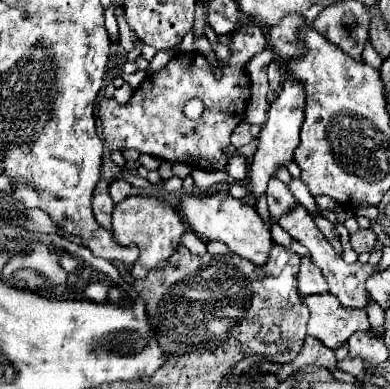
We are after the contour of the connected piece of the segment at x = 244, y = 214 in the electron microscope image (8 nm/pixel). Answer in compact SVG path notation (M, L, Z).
M214 192L214 194L206 194L206 196L184 194L180 198L178 212L186 220L190 230L196 232L196 236L200 240L204 240L204 242L222 240L232 250L232 254L246 258L258 266L266 262L270 246L272 246L270 230L262 222L262 218L258 216L258 212L250 204L246 204L244 200L232 198L228 192Z

